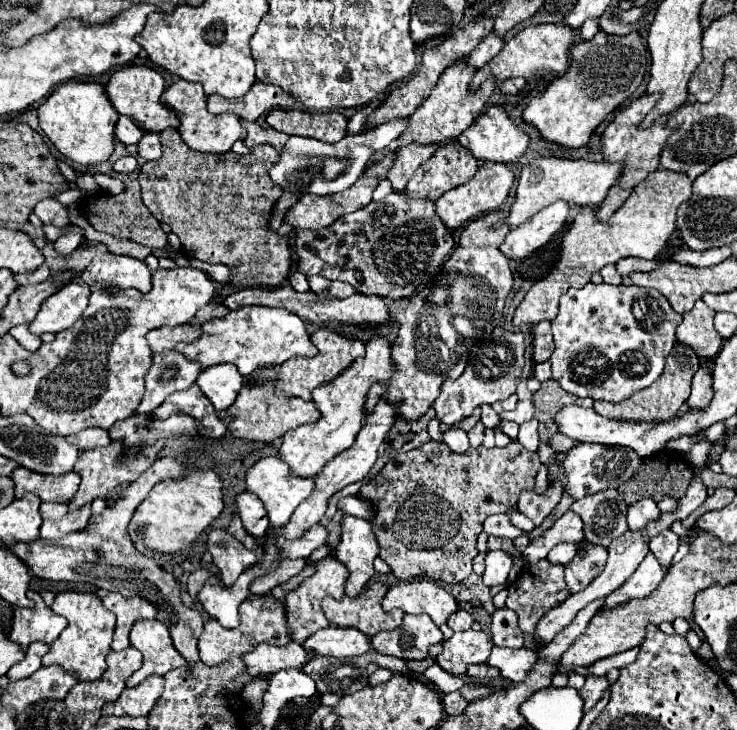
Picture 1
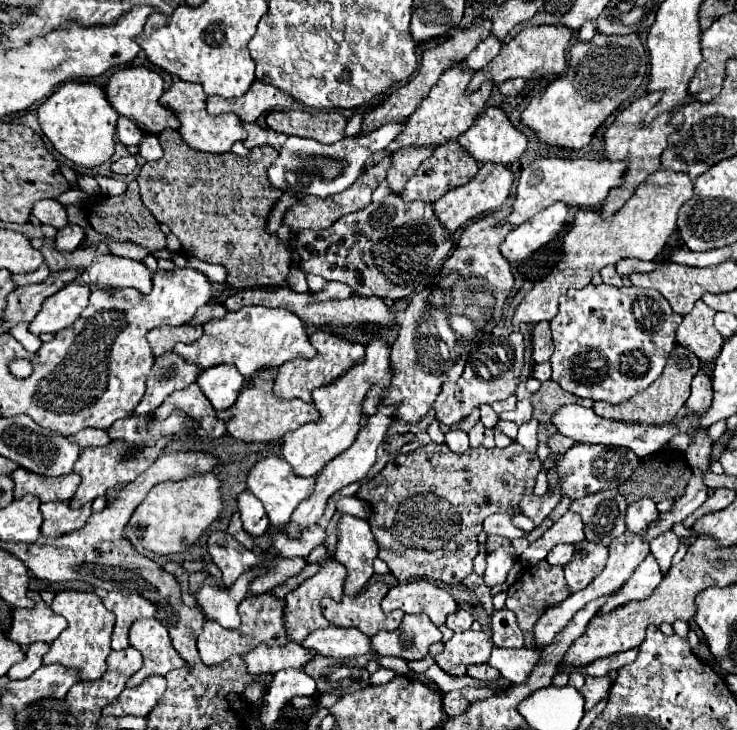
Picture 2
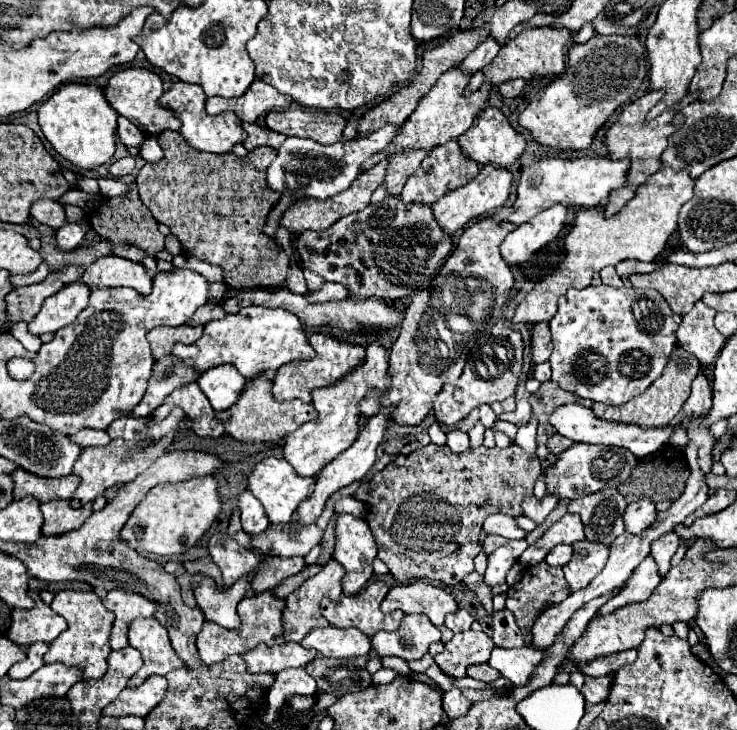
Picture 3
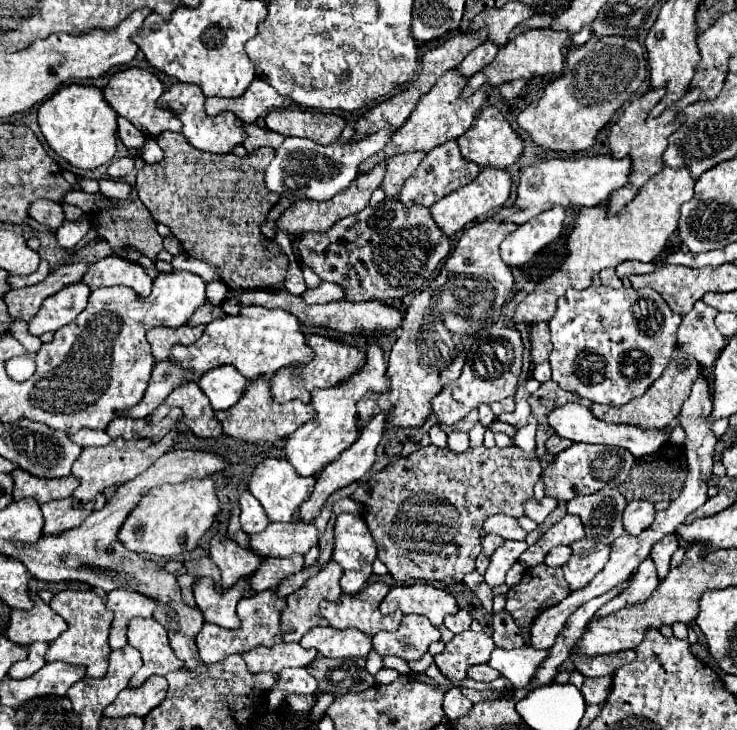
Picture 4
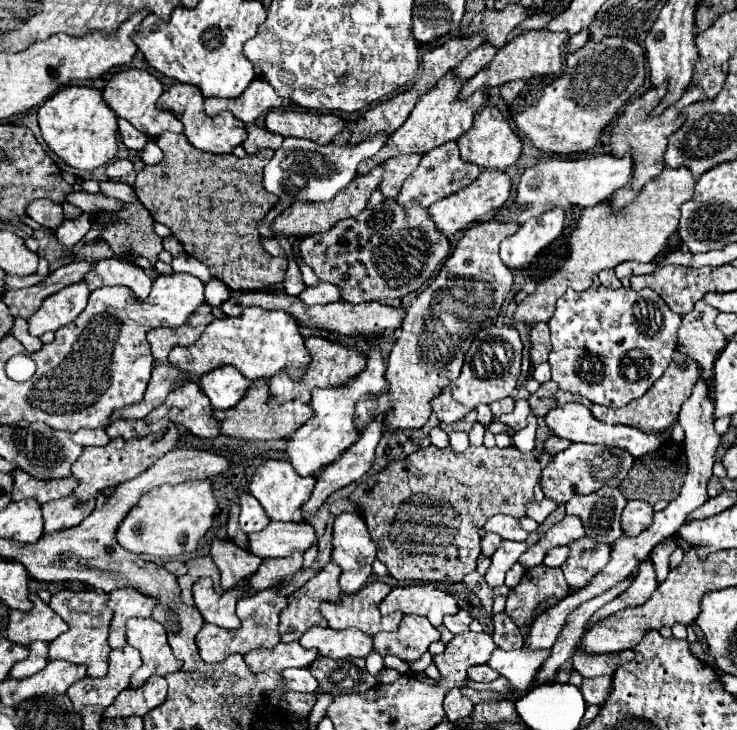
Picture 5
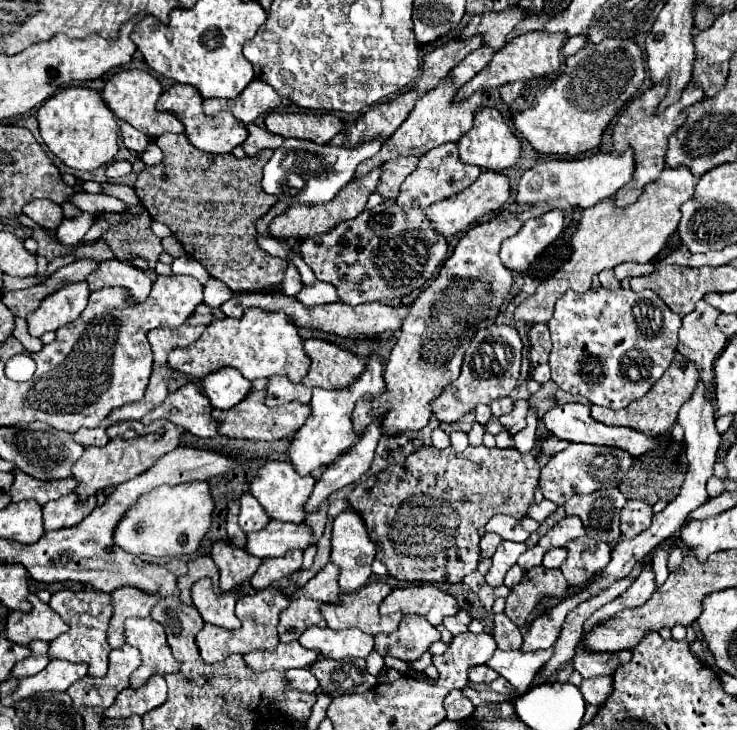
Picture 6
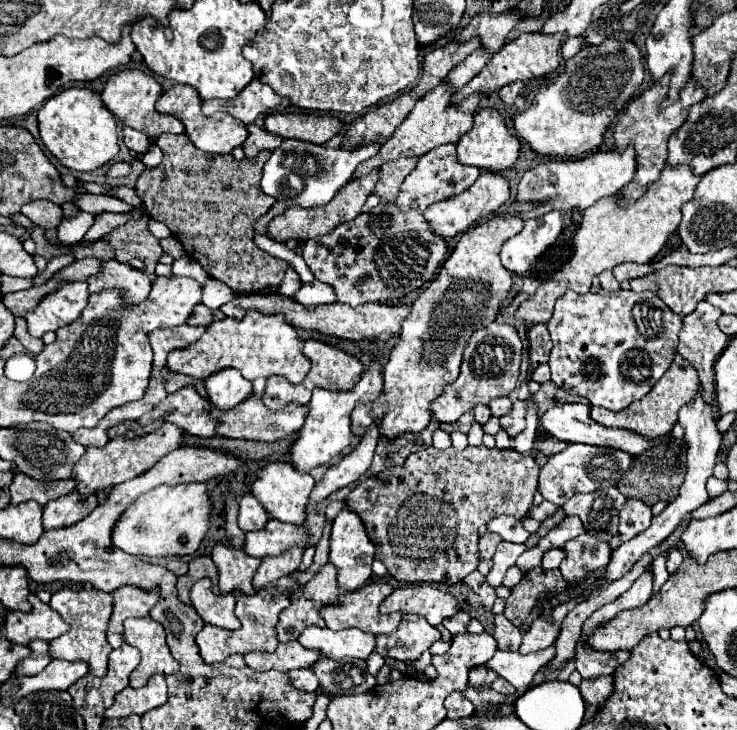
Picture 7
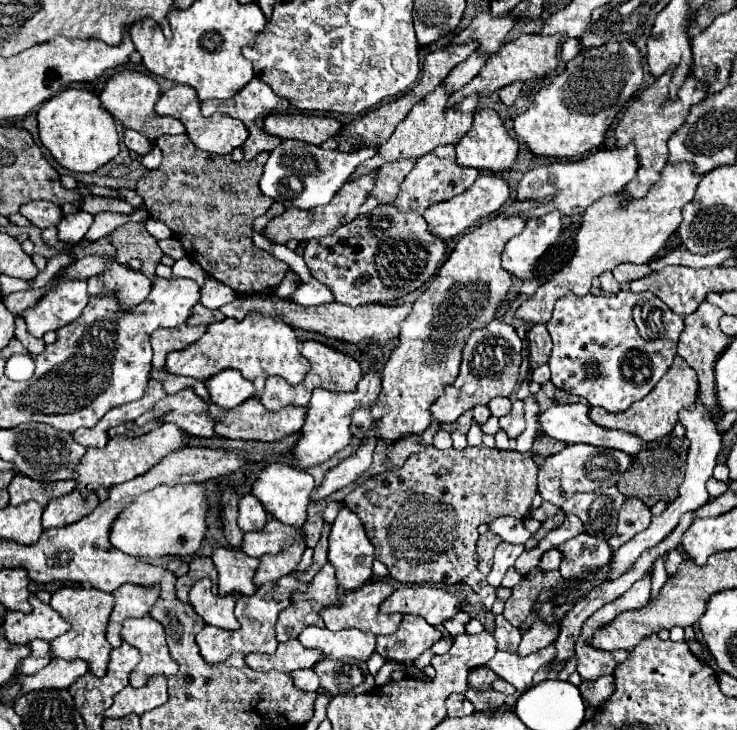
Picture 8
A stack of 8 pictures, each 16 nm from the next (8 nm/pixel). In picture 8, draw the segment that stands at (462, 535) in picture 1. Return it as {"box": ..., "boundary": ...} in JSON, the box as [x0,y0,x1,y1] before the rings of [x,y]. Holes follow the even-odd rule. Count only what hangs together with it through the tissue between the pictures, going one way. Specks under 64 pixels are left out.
{"box":[344,446,538,584],"boundary":[[[428,446],[422,452],[412,454],[402,468],[392,468],[364,480],[344,502],[360,516],[364,530],[376,548],[376,560],[386,564],[394,580],[404,584],[458,584],[478,566],[478,526],[504,514],[514,518],[526,516],[536,494],[536,472],[538,464],[530,452],[520,454],[516,450],[496,450],[486,446],[468,446],[458,452],[454,448],[438,450]]]}

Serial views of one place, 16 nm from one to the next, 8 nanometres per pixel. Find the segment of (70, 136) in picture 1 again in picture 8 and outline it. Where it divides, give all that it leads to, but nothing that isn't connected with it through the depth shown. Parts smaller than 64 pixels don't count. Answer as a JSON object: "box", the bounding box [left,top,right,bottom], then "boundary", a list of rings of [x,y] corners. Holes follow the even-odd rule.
{"box":[38,88,118,172],"boundary":[[[68,88],[46,100],[38,110],[38,130],[42,144],[68,170],[94,172],[118,154],[118,130],[110,112],[100,108],[98,94],[80,88]]]}

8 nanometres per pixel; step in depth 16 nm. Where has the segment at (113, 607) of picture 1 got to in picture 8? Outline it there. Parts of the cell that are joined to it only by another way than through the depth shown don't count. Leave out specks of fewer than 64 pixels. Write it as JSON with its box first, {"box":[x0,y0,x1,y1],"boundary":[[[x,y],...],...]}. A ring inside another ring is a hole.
{"box":[112,584,160,626],"boundary":[[[124,584],[124,586],[116,588],[112,592],[112,596],[116,600],[112,616],[118,616],[118,626],[122,626],[122,622],[126,618],[146,616],[150,612],[150,608],[156,604],[156,600],[160,596],[160,590],[158,588],[140,588],[140,586]]]}

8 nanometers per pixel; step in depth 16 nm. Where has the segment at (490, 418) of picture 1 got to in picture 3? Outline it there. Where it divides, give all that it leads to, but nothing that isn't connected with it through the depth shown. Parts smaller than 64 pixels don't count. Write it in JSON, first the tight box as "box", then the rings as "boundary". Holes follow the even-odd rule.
{"box":[480,404,498,428],"boundary":[[[482,404],[480,406],[480,422],[486,426],[486,428],[492,428],[496,424],[498,416],[494,414],[494,410],[488,406],[488,404]]]}

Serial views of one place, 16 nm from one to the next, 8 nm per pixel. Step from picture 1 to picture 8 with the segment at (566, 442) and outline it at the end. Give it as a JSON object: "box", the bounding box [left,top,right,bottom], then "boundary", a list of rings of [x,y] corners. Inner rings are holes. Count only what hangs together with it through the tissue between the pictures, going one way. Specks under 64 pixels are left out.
{"box":[532,436,566,456],"boundary":[[[538,436],[534,440],[534,446],[532,446],[532,452],[534,454],[542,454],[542,456],[552,456],[556,452],[560,452],[566,444],[560,444],[558,440],[552,440],[550,436]]]}

